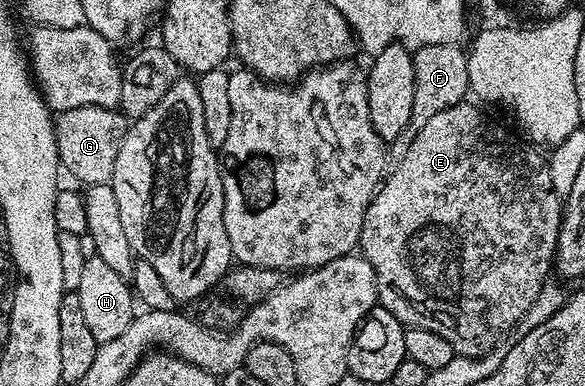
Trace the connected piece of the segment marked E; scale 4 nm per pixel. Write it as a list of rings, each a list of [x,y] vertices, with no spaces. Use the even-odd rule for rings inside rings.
[[[464,99],[459,105],[445,107],[445,111],[437,111],[437,115],[433,115],[433,119],[429,119],[429,123],[425,123],[425,127],[421,127],[421,131],[417,131],[417,139],[413,139],[413,143],[409,143],[409,151],[405,151],[401,160],[394,162],[393,168],[386,174],[385,180],[375,190],[375,198],[371,200],[371,206],[367,209],[363,220],[358,244],[361,256],[368,263],[377,263],[375,296],[378,304],[382,308],[388,309],[405,327],[424,329],[441,335],[441,339],[447,340],[453,346],[456,355],[461,357],[484,357],[486,353],[490,353],[500,344],[499,340],[507,332],[510,334],[514,330],[515,324],[523,318],[525,311],[529,311],[529,307],[533,307],[533,299],[537,299],[541,287],[552,272],[557,235],[563,218],[563,201],[561,194],[555,190],[550,179],[548,158],[544,154],[539,154],[542,152],[538,148],[532,147],[526,140],[518,141],[505,126],[490,121],[478,109],[480,106],[475,105],[470,105],[470,100]],[[409,237],[415,241],[415,249],[417,249],[417,251],[413,251],[413,259],[407,255],[407,251],[403,251],[407,245],[405,239],[409,239]]]

